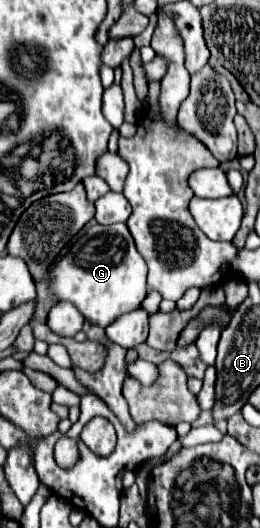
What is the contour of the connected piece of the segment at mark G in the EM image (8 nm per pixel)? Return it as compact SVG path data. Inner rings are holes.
M95 223L87 227L69 253L51 265L49 291L57 301L73 303L87 321L99 327L107 327L121 313L137 309L147 295L147 267L141 255L137 255L127 225L115 223L105 227Z

